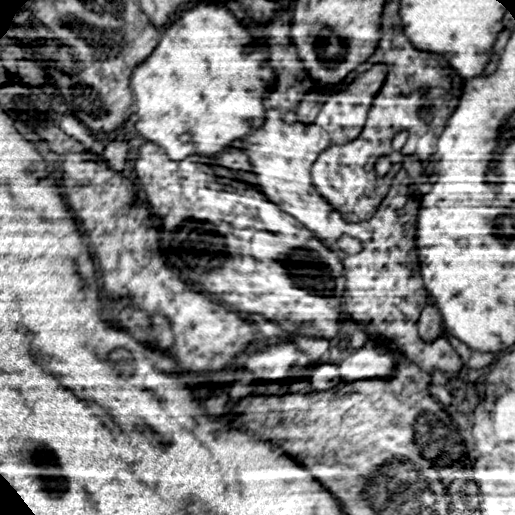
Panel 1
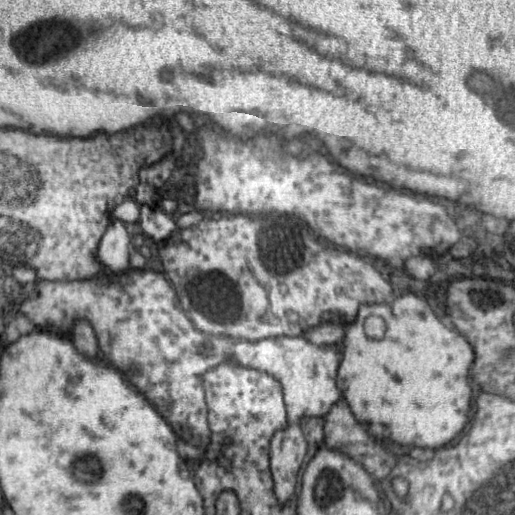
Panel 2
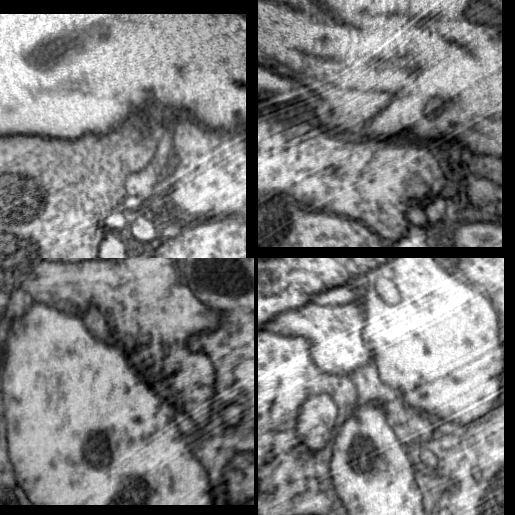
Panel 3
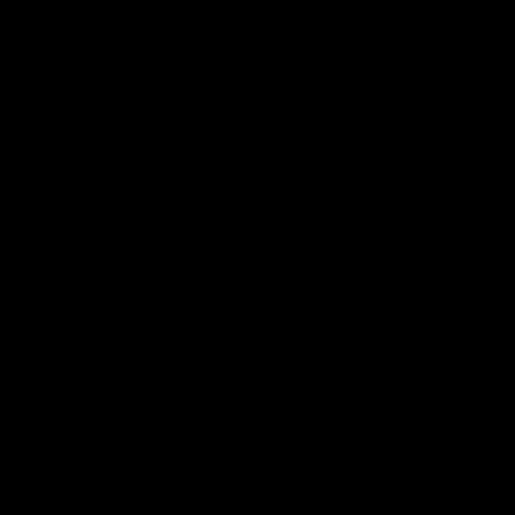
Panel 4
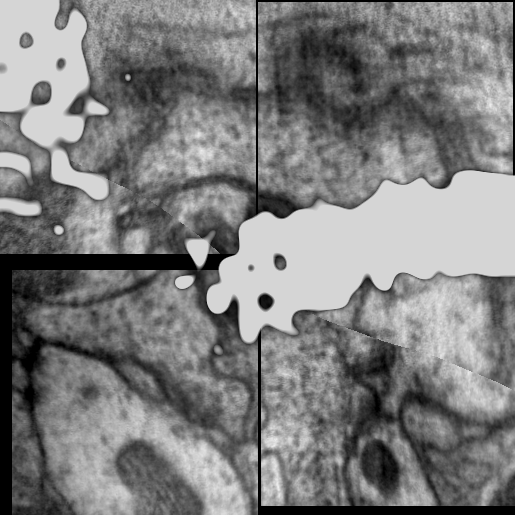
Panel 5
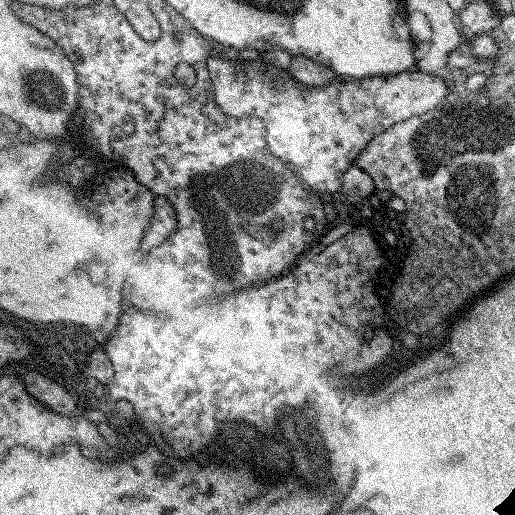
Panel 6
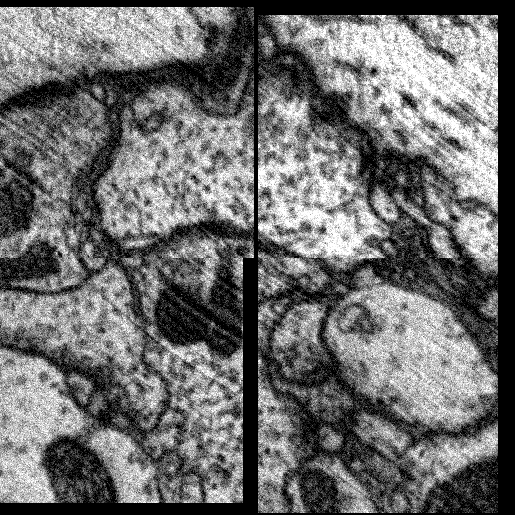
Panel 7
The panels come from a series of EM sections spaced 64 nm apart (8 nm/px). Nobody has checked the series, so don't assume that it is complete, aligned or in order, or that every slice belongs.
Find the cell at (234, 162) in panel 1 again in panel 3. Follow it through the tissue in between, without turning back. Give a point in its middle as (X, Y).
(338, 296)

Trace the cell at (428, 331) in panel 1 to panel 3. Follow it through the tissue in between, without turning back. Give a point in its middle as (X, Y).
(99, 328)

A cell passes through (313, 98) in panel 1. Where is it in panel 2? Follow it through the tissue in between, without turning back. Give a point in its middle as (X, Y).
(313, 429)

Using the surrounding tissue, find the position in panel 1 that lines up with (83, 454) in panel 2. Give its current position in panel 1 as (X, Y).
(496, 242)

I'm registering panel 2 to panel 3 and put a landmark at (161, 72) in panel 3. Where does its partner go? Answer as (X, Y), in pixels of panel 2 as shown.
(146, 75)

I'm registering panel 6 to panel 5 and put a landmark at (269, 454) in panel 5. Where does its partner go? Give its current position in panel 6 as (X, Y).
(153, 41)

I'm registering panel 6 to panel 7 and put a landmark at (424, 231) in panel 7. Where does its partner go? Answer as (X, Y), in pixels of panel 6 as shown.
(87, 403)

